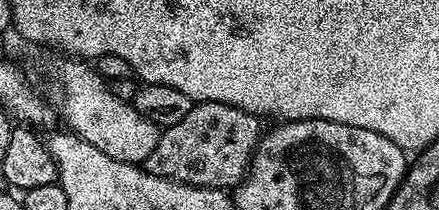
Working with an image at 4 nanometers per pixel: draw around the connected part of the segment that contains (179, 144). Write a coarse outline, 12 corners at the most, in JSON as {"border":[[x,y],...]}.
{"border":[[193,104],[142,162],[187,185],[244,180],[261,118]]}

